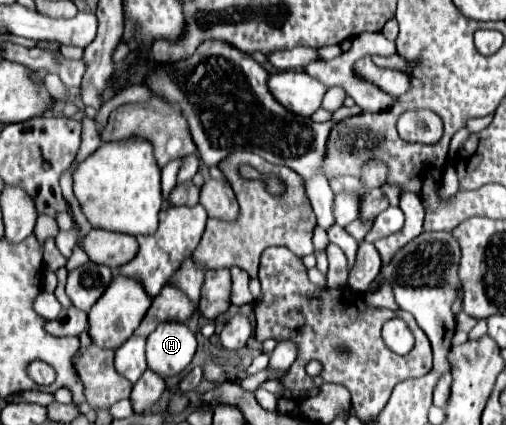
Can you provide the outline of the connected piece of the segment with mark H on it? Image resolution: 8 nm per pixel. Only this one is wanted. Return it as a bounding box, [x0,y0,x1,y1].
[147,322,195,378]

